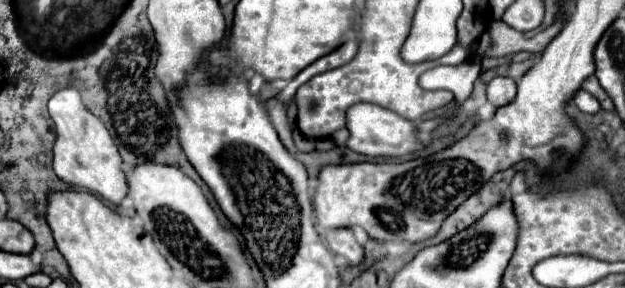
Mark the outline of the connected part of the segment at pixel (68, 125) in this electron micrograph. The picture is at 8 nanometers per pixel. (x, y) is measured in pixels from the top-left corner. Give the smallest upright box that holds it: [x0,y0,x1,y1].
[47,87,127,205]

